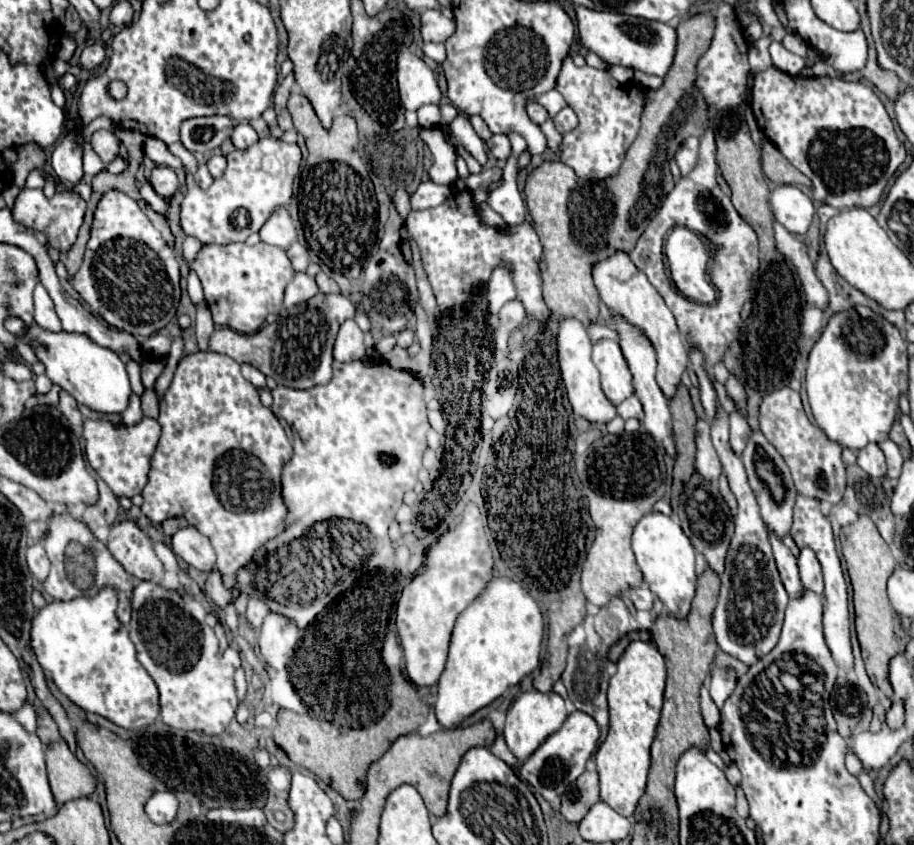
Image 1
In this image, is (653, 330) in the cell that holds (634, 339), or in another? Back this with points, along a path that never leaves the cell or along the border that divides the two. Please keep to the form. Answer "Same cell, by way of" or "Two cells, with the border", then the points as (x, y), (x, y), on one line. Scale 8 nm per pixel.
Two cells, with the border (609, 317), (623, 317), (623, 319), (637, 327), (649, 339), (655, 350), (658, 363), (656, 380), (661, 391), (663, 391), (663, 395), (668, 400)

